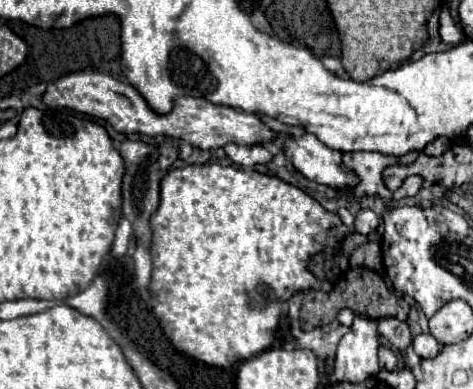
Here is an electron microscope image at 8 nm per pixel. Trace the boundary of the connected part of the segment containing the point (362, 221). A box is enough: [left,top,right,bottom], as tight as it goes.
[355,209,379,235]

